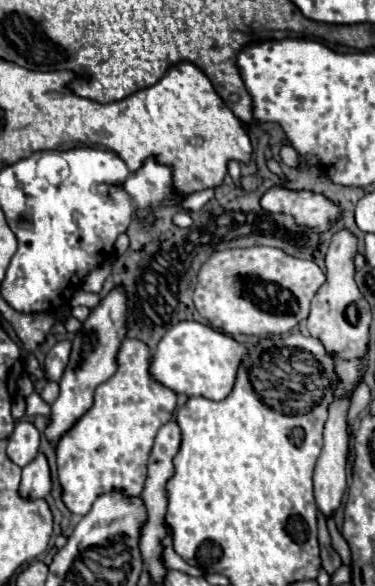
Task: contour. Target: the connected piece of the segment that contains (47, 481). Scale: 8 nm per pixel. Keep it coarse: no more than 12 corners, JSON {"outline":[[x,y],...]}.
{"outline":[[39,452],[23,468],[19,496],[45,498],[51,476],[45,456]]}

